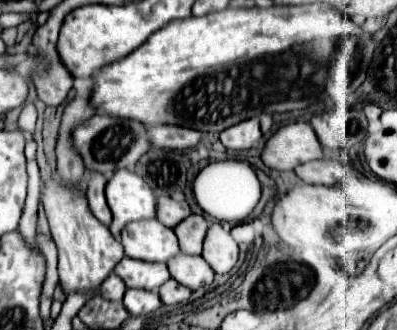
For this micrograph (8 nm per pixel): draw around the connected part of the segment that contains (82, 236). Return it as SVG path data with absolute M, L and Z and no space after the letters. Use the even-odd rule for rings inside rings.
M45 178L41 190L41 202L51 228L51 236L59 252L59 284L67 292L99 290L101 282L113 272L117 262L125 256L123 246L115 240L105 224L99 224L87 208L87 198L79 186L63 188L57 178Z

